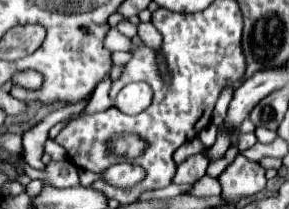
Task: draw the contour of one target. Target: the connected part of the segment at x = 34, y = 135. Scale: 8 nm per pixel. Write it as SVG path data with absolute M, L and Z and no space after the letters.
M85 101L85 103L69 105L69 107L61 107L61 109L57 109L57 111L51 111L37 127L33 127L31 131L27 131L27 133L23 135L23 157L25 157L25 161L27 161L31 167L35 167L35 169L45 169L45 163L41 161L41 157L43 157L43 149L45 149L45 141L47 141L49 129L51 129L55 123L71 117L71 113L79 113L85 105L87 105L87 101Z

